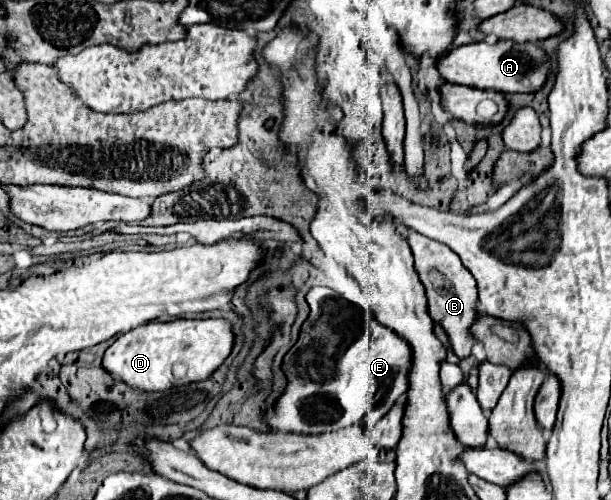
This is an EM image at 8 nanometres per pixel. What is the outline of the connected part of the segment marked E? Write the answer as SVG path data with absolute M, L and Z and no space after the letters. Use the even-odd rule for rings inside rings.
M310 288L306 294L310 314L300 328L294 346L282 358L286 386L272 408L264 414L264 422L272 430L296 434L324 434L358 424L366 414L372 422L380 420L392 404L406 392L406 368L410 368L410 346L392 330L378 324L370 312L364 314L358 306L346 302L330 288Z

